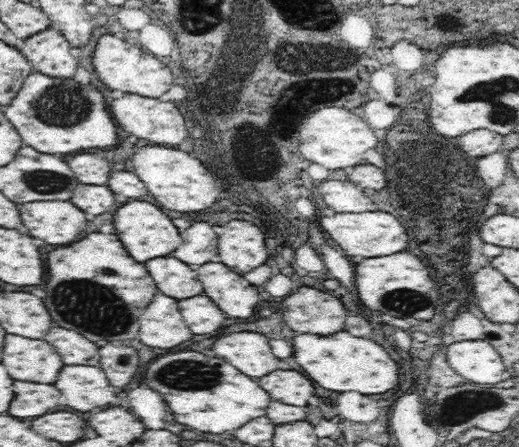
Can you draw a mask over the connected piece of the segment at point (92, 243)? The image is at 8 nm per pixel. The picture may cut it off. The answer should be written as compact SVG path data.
M91 233L69 247L59 247L51 251L47 255L47 273L49 279L45 283L45 293L47 293L45 307L49 309L53 323L57 327L65 327L81 333L85 339L93 341L99 349L113 341L129 343L137 339L141 331L141 315L159 293L159 287L155 285L155 279L149 277L145 265L133 261L129 253L125 253L117 235Z

